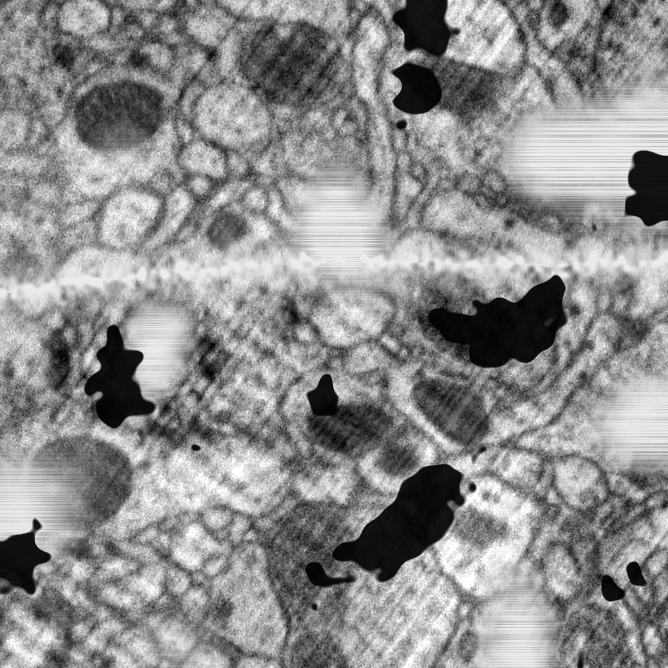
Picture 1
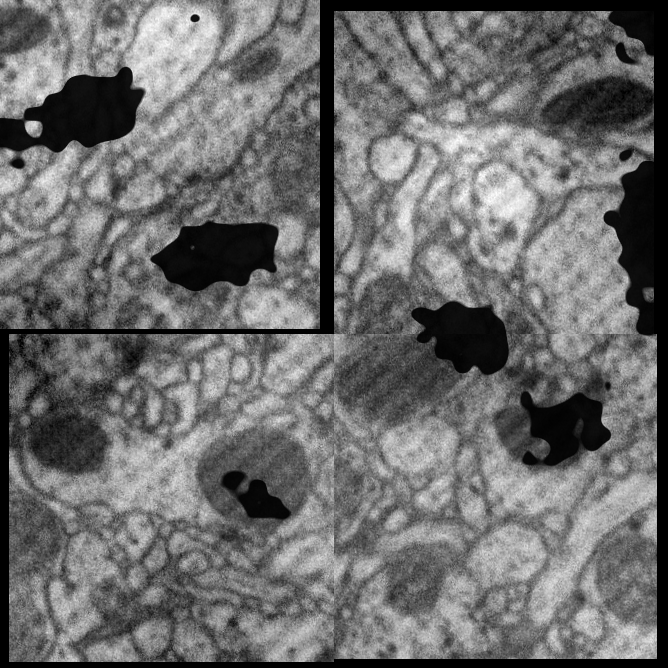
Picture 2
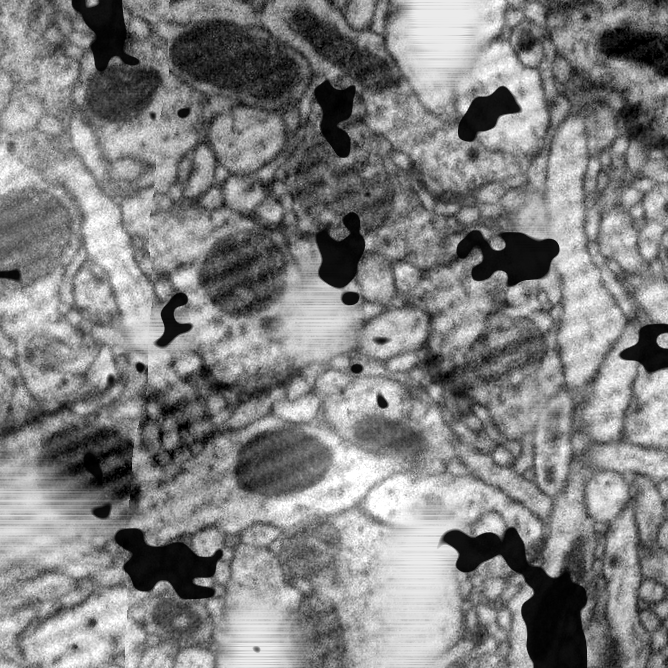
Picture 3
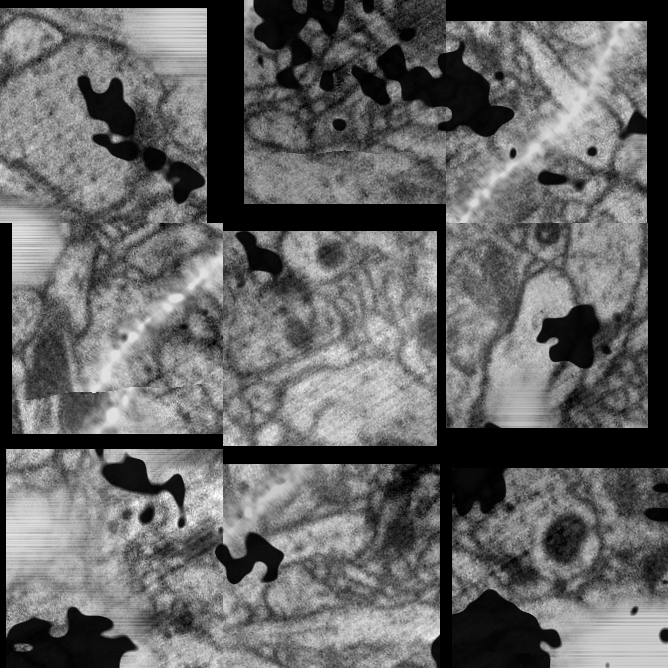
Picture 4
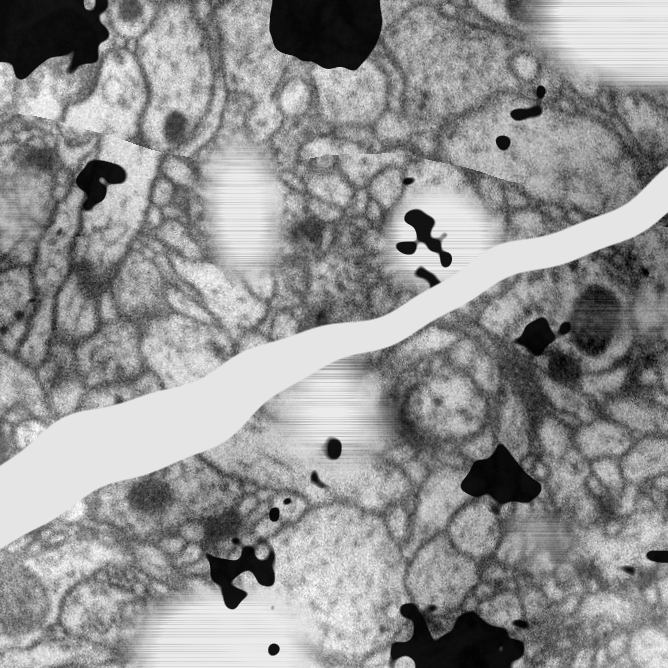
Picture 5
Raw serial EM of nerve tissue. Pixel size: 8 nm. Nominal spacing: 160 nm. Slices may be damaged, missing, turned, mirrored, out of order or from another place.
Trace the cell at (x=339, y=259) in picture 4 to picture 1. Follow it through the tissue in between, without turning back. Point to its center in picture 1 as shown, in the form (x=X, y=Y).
(x=85, y=16)

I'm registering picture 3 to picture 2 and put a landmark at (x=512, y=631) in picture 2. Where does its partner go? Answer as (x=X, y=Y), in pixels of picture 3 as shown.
(x=144, y=292)

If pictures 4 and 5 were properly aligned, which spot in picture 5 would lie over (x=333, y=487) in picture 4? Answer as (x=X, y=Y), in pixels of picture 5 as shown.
(x=128, y=510)

